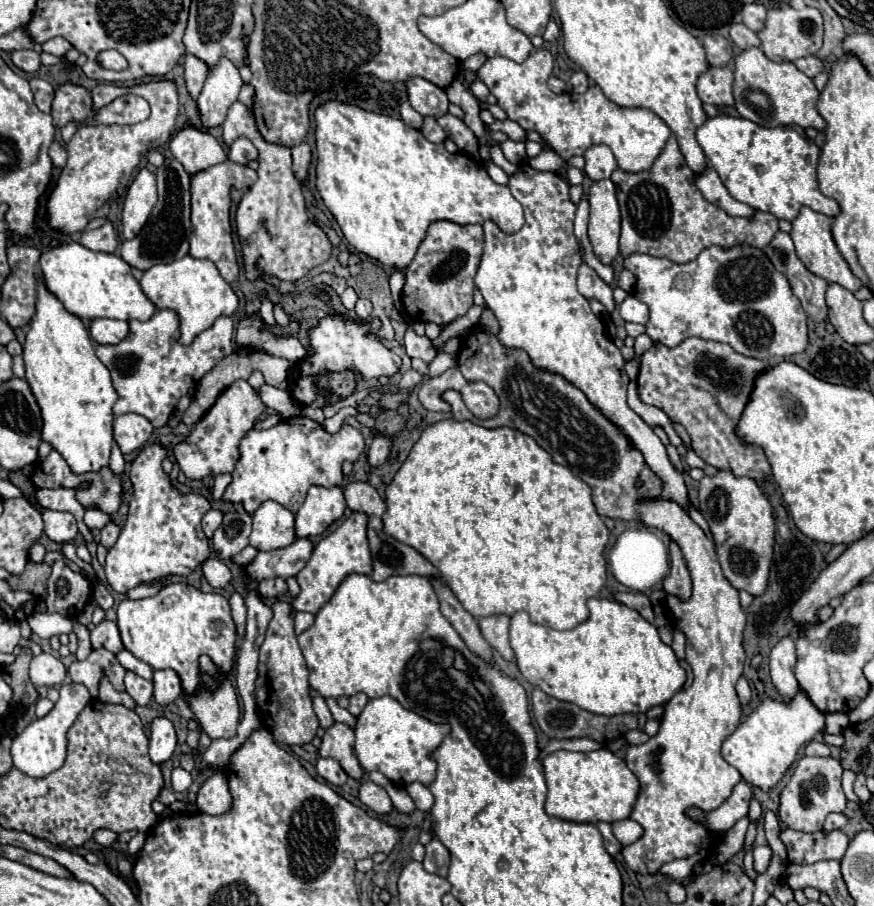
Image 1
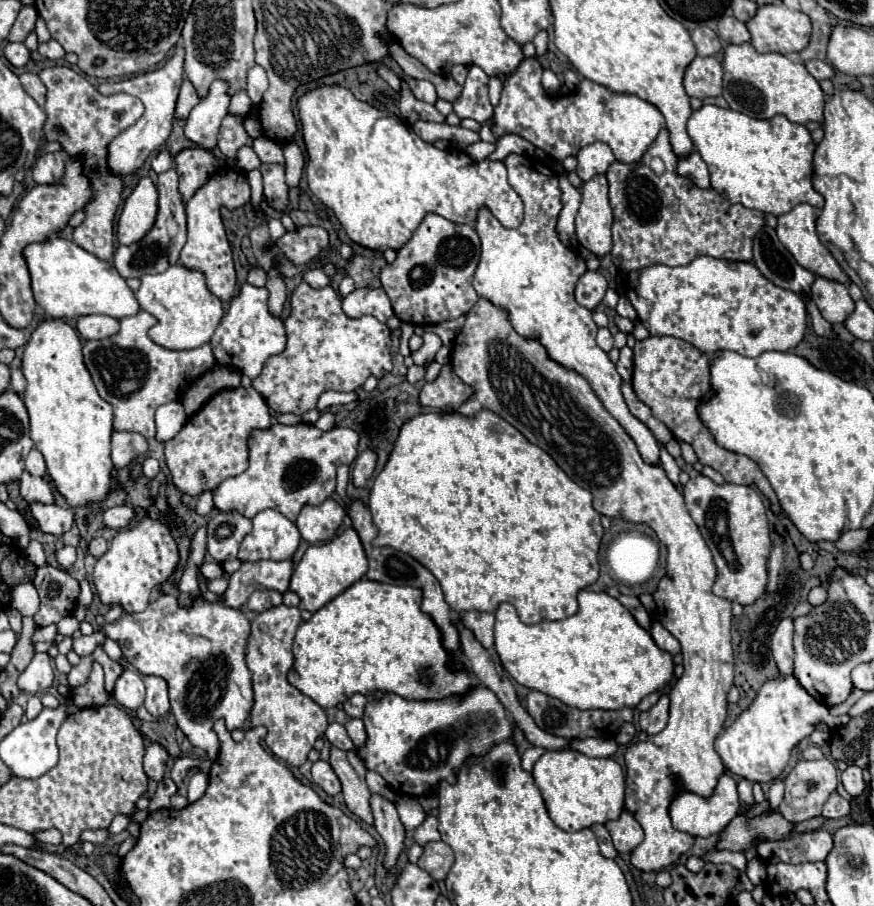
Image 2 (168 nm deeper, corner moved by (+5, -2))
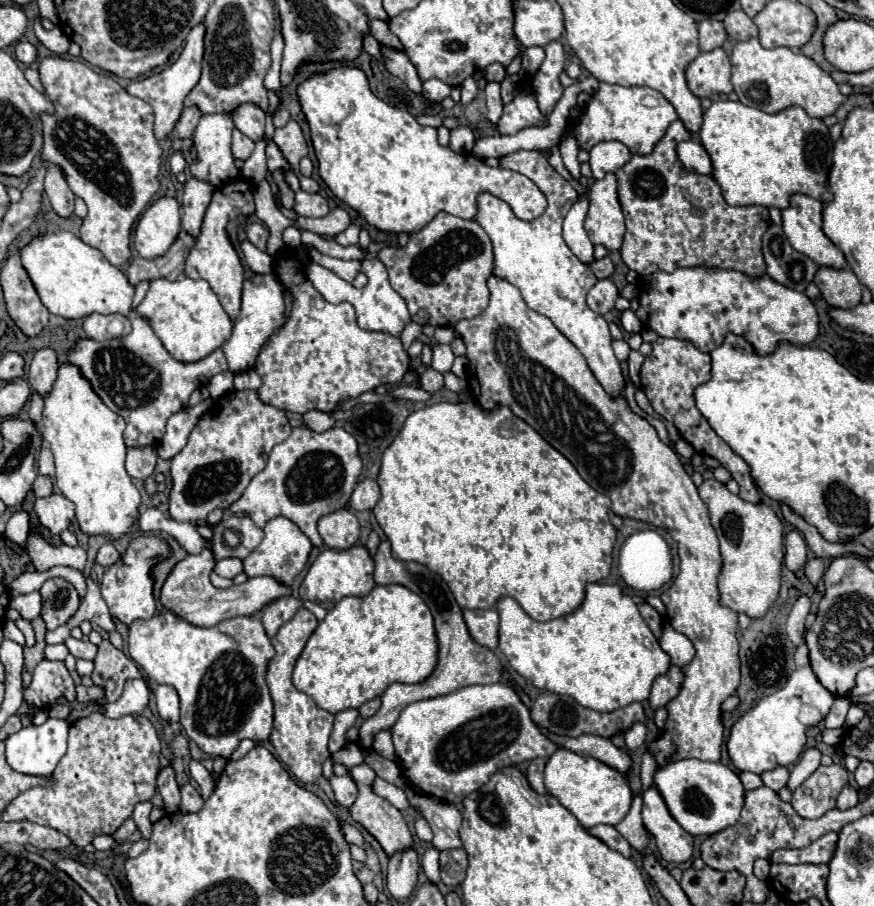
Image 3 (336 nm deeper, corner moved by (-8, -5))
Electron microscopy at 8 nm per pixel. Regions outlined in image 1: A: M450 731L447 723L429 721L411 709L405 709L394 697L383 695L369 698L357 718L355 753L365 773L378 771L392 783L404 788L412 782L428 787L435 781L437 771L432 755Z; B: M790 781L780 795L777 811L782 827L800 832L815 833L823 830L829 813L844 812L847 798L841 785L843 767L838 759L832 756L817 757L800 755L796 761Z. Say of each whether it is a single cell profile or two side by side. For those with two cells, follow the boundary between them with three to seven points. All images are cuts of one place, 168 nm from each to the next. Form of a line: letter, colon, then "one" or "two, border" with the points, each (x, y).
A: one
B: one

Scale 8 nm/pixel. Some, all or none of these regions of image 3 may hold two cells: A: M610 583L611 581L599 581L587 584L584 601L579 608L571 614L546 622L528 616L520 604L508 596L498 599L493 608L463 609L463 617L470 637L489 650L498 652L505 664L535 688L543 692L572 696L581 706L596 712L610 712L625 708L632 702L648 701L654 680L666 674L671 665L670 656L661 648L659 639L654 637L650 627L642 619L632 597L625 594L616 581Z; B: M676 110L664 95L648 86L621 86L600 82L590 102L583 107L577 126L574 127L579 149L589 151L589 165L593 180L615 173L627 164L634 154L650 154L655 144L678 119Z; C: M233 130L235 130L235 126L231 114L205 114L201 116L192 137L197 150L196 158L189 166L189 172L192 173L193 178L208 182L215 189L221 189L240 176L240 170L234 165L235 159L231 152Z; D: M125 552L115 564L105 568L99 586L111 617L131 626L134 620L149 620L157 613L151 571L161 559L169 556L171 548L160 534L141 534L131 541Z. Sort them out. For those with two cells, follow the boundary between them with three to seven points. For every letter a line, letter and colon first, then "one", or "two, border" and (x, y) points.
A: two, border (495, 607), (494, 609), (498, 615), (498, 651)
B: two, border (588, 150), (598, 141), (616, 139), (633, 154)
C: one
D: one

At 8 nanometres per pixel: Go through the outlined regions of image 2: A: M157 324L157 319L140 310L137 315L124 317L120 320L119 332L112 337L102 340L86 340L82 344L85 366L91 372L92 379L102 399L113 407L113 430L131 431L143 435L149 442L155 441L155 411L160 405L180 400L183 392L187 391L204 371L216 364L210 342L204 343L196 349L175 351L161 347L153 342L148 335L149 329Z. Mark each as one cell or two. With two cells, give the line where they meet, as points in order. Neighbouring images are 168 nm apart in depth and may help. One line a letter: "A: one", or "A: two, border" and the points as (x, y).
A: one

